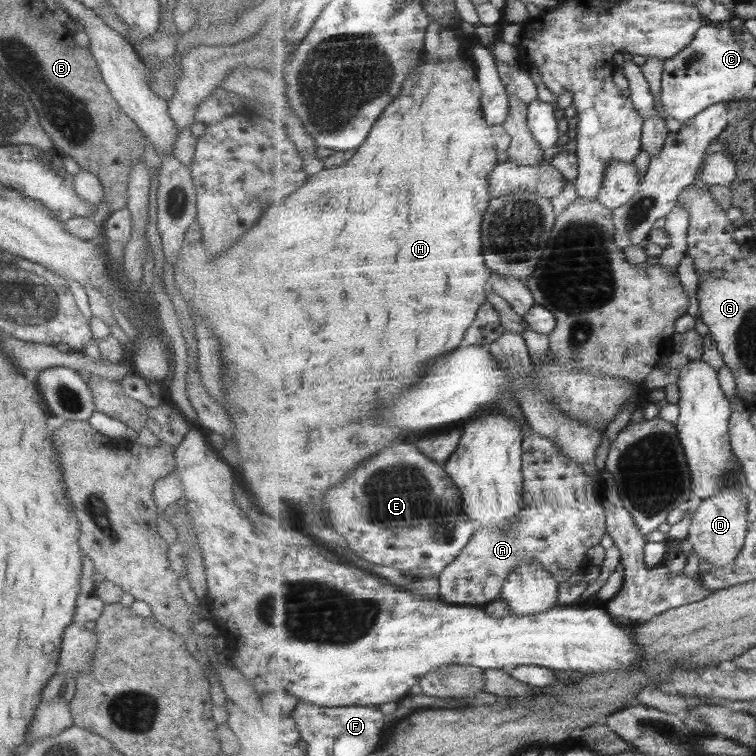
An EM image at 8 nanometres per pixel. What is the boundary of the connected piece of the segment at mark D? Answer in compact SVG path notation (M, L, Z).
M731 488L702 500L694 512L687 539L693 546L692 551L699 554L702 561L711 564L712 568L735 562L739 552L743 550L748 537L749 508L747 506L749 506L749 498L739 488Z

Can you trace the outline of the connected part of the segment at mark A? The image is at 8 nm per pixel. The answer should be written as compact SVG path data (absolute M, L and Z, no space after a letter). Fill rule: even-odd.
M532 432L530 435L527 435L524 439L523 453L525 510L521 511L521 513L517 515L517 523L515 523L513 527L509 527L509 529L503 529L503 527L478 527L468 546L465 547L463 552L461 552L457 559L455 559L455 562L452 562L447 566L447 568L441 573L441 576L439 576L439 595L441 596L441 600L454 605L484 607L489 604L489 602L501 599L503 595L502 591L504 590L509 574L511 574L515 568L519 568L519 564L521 564L521 562L537 562L537 564L541 564L547 572L551 572L553 576L556 577L558 583L566 581L567 578L571 578L571 576L573 576L575 572L579 572L579 570L585 571L591 565L590 560L587 557L587 552L589 552L593 546L601 544L601 538L603 538L603 536L608 532L608 512L605 511L604 504L601 503L603 502L603 499L599 496L599 491L597 491L597 488L602 488L602 483L597 483L597 477L595 477L595 475L589 475L589 473L585 472L585 469L581 467L581 464L569 459L567 455L564 455L556 445L555 441L539 433Z

